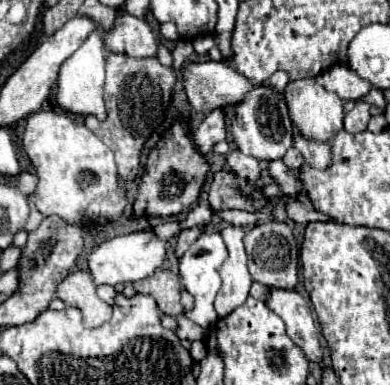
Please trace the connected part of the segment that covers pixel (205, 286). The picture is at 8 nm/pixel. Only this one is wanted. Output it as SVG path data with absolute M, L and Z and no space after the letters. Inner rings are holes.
M208 229L190 245L190 249L180 259L180 283L196 301L194 309L190 313L186 313L186 317L192 319L194 323L202 325L202 327L208 327L210 323L214 323L218 319L218 315L212 307L212 301L214 301L214 297L216 297L216 293L220 291L220 285L222 285L218 269L224 263L226 255L228 255L228 251L226 251L226 245L222 241L222 235L214 229Z

